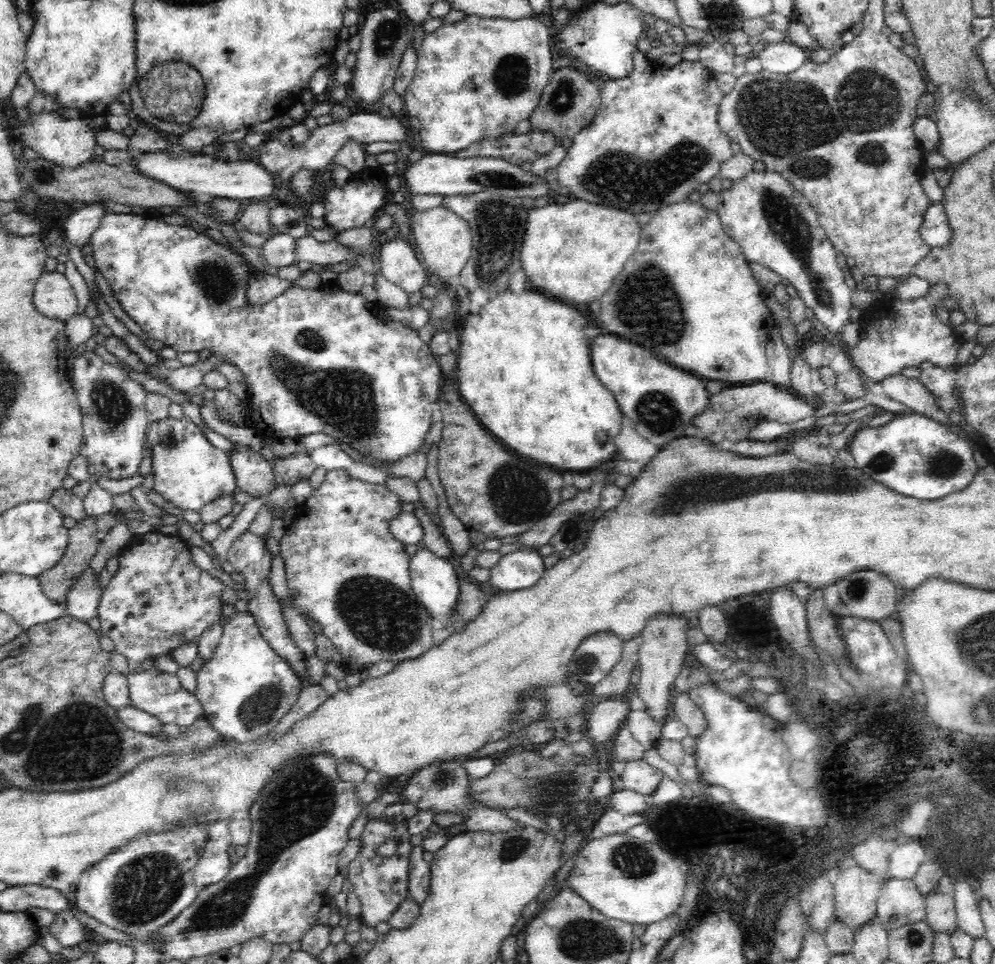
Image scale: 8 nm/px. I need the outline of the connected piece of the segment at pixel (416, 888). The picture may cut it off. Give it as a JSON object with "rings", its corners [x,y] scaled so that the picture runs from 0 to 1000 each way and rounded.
{"rings":[[[423,877],[415,878],[412,887],[411,930],[424,938],[432,926],[433,905],[432,897],[426,892],[427,882]]]}

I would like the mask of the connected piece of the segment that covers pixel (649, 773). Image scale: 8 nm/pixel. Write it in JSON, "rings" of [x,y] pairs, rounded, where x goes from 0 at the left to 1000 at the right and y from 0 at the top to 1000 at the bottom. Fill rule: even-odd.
{"rings":[[[648,788],[629,791],[624,809],[629,820],[651,825],[657,824],[668,804]]]}

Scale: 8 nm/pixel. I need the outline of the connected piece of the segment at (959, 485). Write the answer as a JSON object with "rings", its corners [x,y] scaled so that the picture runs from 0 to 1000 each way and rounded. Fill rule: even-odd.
{"rings":[[[909,427],[898,432],[896,437],[881,443],[866,442],[852,461],[854,471],[860,477],[860,485],[886,504],[901,512],[917,515],[925,519],[943,519],[955,510],[969,508],[979,498],[984,485],[979,478],[979,465],[973,456],[955,447],[951,441],[927,429]]]}

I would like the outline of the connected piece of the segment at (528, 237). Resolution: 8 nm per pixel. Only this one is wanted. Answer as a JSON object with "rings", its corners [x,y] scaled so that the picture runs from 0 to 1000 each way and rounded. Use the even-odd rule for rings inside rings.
{"rings":[[[582,205],[567,211],[554,209],[547,215],[539,215],[531,220],[529,243],[523,257],[524,278],[534,297],[546,305],[553,305],[554,309],[573,315],[603,312],[605,305],[609,305],[617,288],[626,280],[625,276],[639,259],[643,246],[644,233],[635,219]]]}

